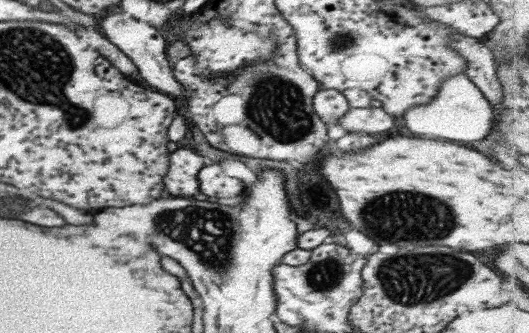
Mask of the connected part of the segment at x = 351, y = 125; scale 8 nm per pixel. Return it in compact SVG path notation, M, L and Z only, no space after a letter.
M350 107L338 122L348 132L366 132L366 134L380 134L394 126L394 117L382 107L353 108Z

